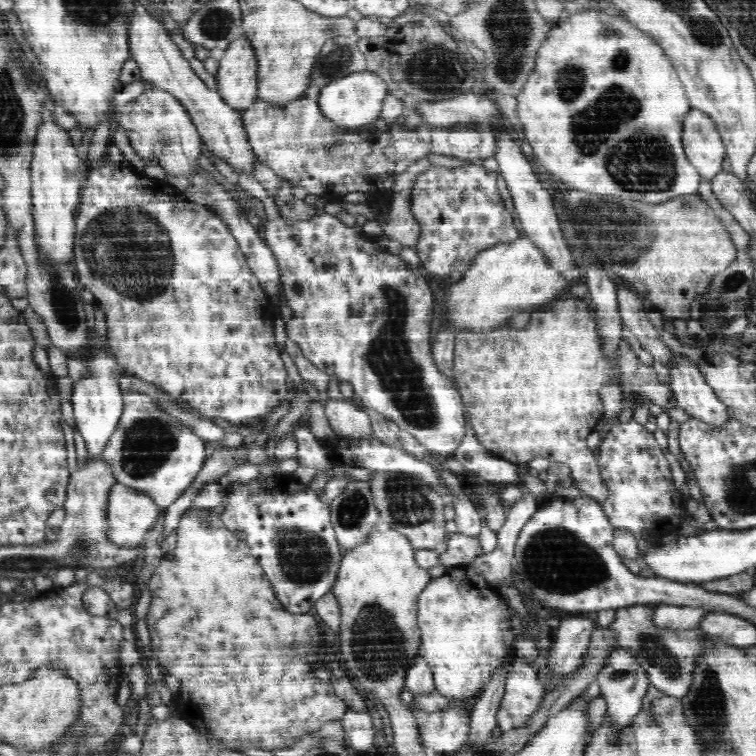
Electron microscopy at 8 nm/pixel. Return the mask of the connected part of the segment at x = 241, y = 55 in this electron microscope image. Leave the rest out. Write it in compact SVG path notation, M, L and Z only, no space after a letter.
M242 36L225 51L216 75L217 91L232 109L246 110L258 99L258 62L251 43Z

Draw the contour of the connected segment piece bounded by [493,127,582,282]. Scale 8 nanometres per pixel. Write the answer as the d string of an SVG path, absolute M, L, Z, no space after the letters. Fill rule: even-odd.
M506 127L497 130L495 136L497 137L497 152L493 157L498 161L499 174L502 174L504 177L506 185L510 190L510 195L512 195L516 213L518 213L518 218L522 228L524 228L523 234L536 243L536 246L540 248L540 251L548 259L548 263L554 269L560 271L562 275L566 276L568 282L581 281L582 271L577 268L574 262L567 240L562 235L557 212L554 211L554 201L552 200L554 194L552 190L545 183L541 183L538 180L536 173L532 171L532 161L520 149L519 137L511 129Z

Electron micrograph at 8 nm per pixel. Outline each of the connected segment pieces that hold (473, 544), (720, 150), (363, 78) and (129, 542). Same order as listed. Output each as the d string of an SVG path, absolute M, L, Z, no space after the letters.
M452 534L439 549L440 563L450 570L472 563L481 552L478 538Z
M692 109L681 123L681 141L687 159L697 168L700 177L711 181L722 170L726 147L710 116Z
M369 71L354 72L341 80L330 82L320 91L318 106L322 115L338 127L345 127L348 130L365 129L380 118L384 98L388 94L386 82L376 74Z
M117 482L107 497L108 540L120 547L143 545L146 533L156 526L163 511L148 495Z

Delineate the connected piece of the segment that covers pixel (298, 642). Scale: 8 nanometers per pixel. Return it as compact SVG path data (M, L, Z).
M190 507L179 521L176 531L177 546L174 553L164 556L160 562L160 566L151 574L149 578L148 589L152 592L152 606L149 606L147 629L149 635L152 636L151 648L159 663L168 670L168 677L171 679L176 676L180 680L180 696L171 699L174 707L178 711L178 716L185 718L198 731L198 735L210 739L210 742L218 743L230 750L236 750L238 747L263 748L264 750L274 750L274 748L286 748L292 746L292 742L308 732L316 732L324 726L324 722L330 720L340 721L347 711L346 703L334 694L330 684L320 682L314 678L312 668L306 664L306 660L298 658L302 656L306 650L310 650L312 642L320 640L320 630L318 630L318 622L314 616L306 613L292 613L288 609L282 608L278 602L277 594L274 593L274 586L270 585L270 581L264 578L262 567L252 557L250 548L246 542L240 541L234 532L226 529L222 522L209 522L208 527L204 527L200 520L203 517L211 518L210 509L198 509Z

